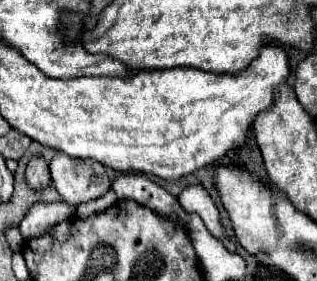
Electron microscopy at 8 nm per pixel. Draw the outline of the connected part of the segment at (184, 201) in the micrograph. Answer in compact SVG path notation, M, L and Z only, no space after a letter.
M190 186L190 188L186 188L186 190L180 194L178 202L182 204L182 208L184 208L186 212L196 212L196 214L200 214L200 218L204 220L204 224L208 226L208 230L210 230L220 242L224 242L224 246L226 246L228 250L234 252L232 240L228 240L228 238L224 236L224 228L222 228L222 224L220 224L218 208L216 208L214 200L210 198L210 194L208 194L202 186Z

